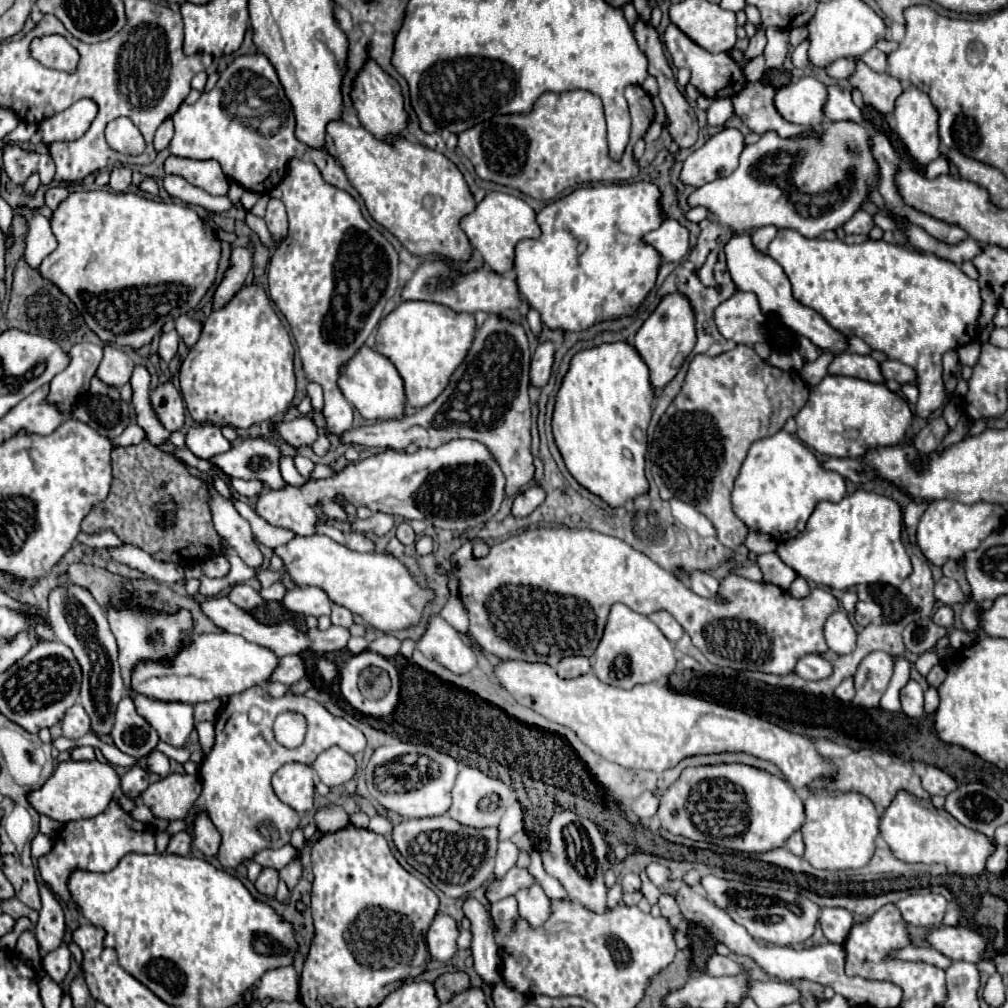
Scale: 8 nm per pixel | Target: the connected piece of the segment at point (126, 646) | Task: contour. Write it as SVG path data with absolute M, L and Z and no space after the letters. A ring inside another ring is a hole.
M125 609L125 611L113 611L107 613L111 631L119 645L119 663L121 673L125 679L125 687L129 691L129 671L133 669L133 663L139 663L141 659L171 659L181 643L187 637L187 631L191 629L191 615L187 611L179 611L175 615L163 615L155 611L143 611L143 609Z

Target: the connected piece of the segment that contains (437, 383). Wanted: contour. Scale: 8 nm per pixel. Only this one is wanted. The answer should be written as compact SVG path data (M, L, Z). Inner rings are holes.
M401 301L387 313L375 335L375 351L385 355L405 381L407 403L421 409L441 395L451 373L465 359L475 335L475 319L469 313L455 313L441 303Z

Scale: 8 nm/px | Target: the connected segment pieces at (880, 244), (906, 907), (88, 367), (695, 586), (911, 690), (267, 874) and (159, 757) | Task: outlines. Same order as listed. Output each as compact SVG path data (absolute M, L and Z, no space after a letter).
M779 229L767 253L787 273L797 301L815 309L845 337L857 335L871 349L883 351L889 359L915 369L919 390L914 406L917 416L929 419L943 407L941 355L977 339L983 307L979 283L969 279L961 267L931 253L885 243L883 239L845 245L839 239L807 239L795 229Z
M939 893L909 895L895 903L907 925L915 927L941 927L947 913L947 899Z
M77 343L71 347L71 363L65 371L53 377L49 391L49 401L57 403L61 413L69 413L69 407L73 407L77 395L89 389L89 381L97 371L101 355L101 347L93 343Z
M701 571L691 573L689 575L689 587L705 599L715 599L715 601L723 603L723 599L719 597L719 581L709 573L701 573Z
M909 681L901 689L901 707L907 717L921 717L923 715L923 689L917 681Z
M265 867L263 873L259 875L259 879L255 881L255 887L261 895L267 895L267 897L273 897L275 895L275 889L277 889L277 883L279 883L279 875L277 871Z
M153 751L149 757L147 757L147 769L165 777L169 773L169 759L167 755L163 755L161 751Z

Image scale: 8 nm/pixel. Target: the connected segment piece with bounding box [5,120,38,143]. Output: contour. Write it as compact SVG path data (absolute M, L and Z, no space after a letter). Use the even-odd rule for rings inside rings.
M21 120L19 127L17 127L15 131L11 131L11 133L5 137L5 141L13 141L13 143L19 143L19 141L21 141L21 143L23 143L23 141L29 141L29 137L34 135L37 131L37 124L29 124Z

